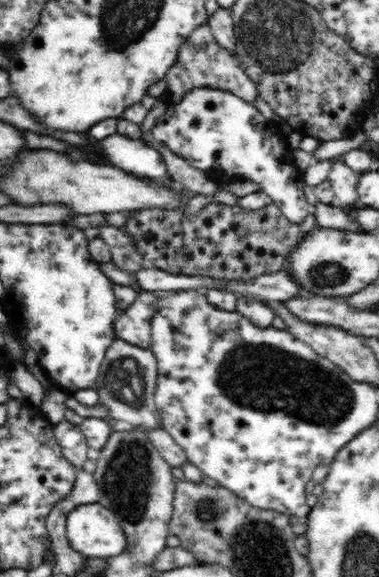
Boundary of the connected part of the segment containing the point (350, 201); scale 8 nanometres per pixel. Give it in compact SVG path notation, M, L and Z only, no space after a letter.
M336 161L328 173L328 181L333 187L336 201L339 206L358 204L357 184L361 172L355 172L343 161Z

